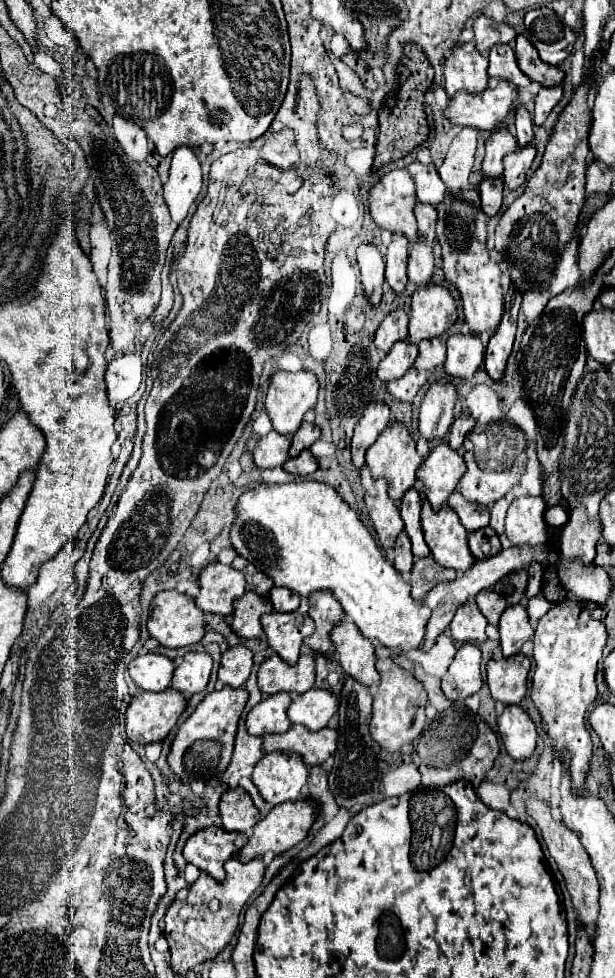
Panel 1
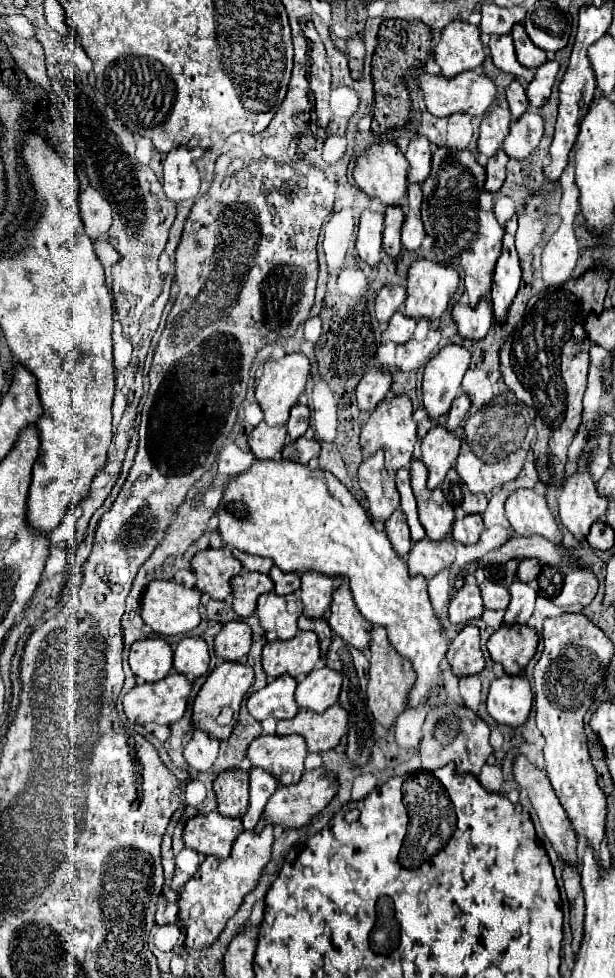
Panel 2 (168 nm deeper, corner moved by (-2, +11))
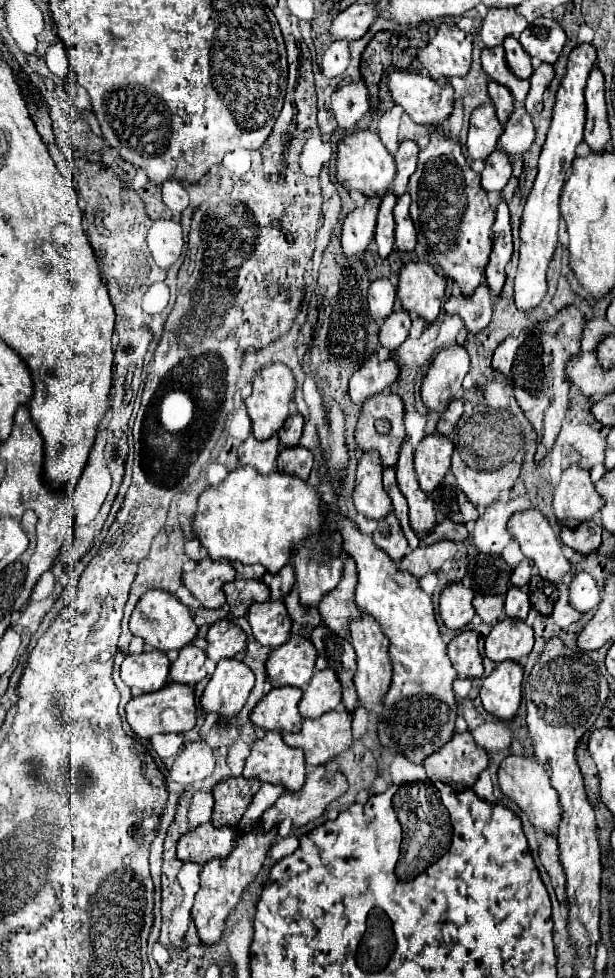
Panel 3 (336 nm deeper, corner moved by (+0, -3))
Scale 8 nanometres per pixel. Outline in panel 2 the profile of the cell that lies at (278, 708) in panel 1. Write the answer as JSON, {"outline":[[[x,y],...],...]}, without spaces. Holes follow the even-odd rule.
{"outline":[[[284,674],[248,698],[248,712],[258,722],[262,722],[264,718],[292,718],[298,712],[298,706],[294,702],[294,690],[296,680]]]}

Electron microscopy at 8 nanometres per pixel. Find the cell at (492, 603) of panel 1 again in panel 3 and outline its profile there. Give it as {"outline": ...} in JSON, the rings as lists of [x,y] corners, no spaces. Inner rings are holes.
{"outline":[[[488,594],[488,596],[476,596],[474,598],[474,608],[476,614],[486,622],[486,624],[494,624],[502,612],[504,612],[504,598],[496,596],[496,594]]]}

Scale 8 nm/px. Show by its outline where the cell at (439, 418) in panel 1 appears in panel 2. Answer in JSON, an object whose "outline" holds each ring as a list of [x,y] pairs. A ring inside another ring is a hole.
{"outline":[[[444,346],[424,368],[422,402],[432,420],[448,414],[452,400],[470,364],[470,352],[462,346]]]}

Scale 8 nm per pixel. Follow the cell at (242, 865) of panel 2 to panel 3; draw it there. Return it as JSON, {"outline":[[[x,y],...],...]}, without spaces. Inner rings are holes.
{"outline":[[[254,826],[252,830],[248,830],[236,838],[236,848],[226,858],[210,860],[208,864],[204,864],[202,874],[200,874],[200,890],[198,890],[196,902],[192,906],[192,920],[198,928],[198,936],[204,944],[214,944],[220,940],[228,914],[242,900],[246,886],[260,872],[264,858],[268,854],[270,846],[274,844],[274,838],[276,838],[276,828],[266,832],[258,826]]]}

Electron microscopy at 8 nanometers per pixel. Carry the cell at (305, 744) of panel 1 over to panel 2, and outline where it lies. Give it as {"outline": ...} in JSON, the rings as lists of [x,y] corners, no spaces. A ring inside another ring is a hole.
{"outline":[[[338,704],[330,706],[324,714],[300,710],[292,720],[280,720],[276,734],[300,734],[306,740],[308,752],[326,752],[334,748],[348,730],[348,714]]]}

